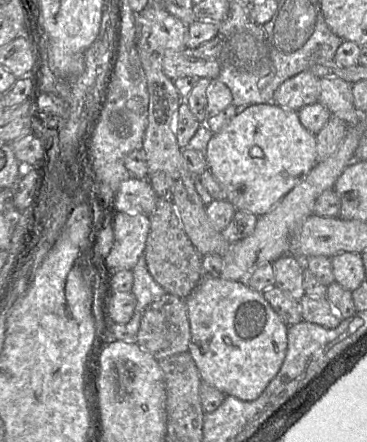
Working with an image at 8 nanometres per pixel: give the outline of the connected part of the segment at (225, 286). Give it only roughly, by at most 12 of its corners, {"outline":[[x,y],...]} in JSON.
{"outline":[[245,280],[185,299],[201,380],[257,399],[289,326]]}

